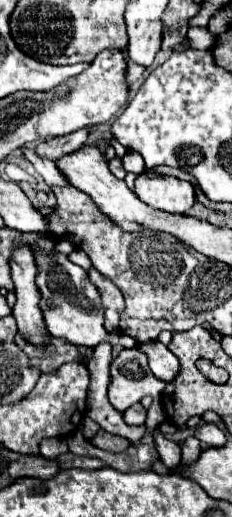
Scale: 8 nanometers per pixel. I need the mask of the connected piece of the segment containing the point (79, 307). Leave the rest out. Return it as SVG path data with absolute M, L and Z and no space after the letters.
M52 252L50 256L34 254L38 264L38 288L42 292L42 312L46 328L56 338L66 338L70 344L76 346L96 346L100 342L109 342L112 346L120 345L123 348L132 348L136 341L122 333L109 333L104 328L104 308L100 302L100 294L96 286L88 280L86 270L72 264L66 256Z

